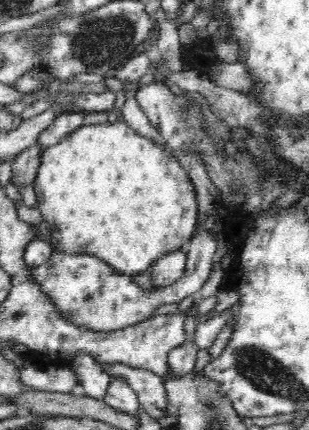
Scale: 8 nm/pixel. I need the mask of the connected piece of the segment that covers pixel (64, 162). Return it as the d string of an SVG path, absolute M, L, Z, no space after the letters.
M117 120L114 123L97 123L97 124L83 124L80 128L72 131L66 137L63 137L59 143L55 143L42 151L41 164L38 167L36 178L34 179L34 191L37 199L37 209L39 209L42 219L49 226L49 234L51 234L51 245L54 250L59 253L69 255L89 255L91 257L107 263L115 269L118 274L125 274L133 276L139 274L151 263L153 259L161 257L169 251L175 249L186 248L193 231L199 224L197 219L197 201L195 200L195 187L191 182L188 174L183 170L179 163L178 157L172 152L165 151L166 145L160 145L148 137L143 137L135 133L134 129L129 127L125 121Z

